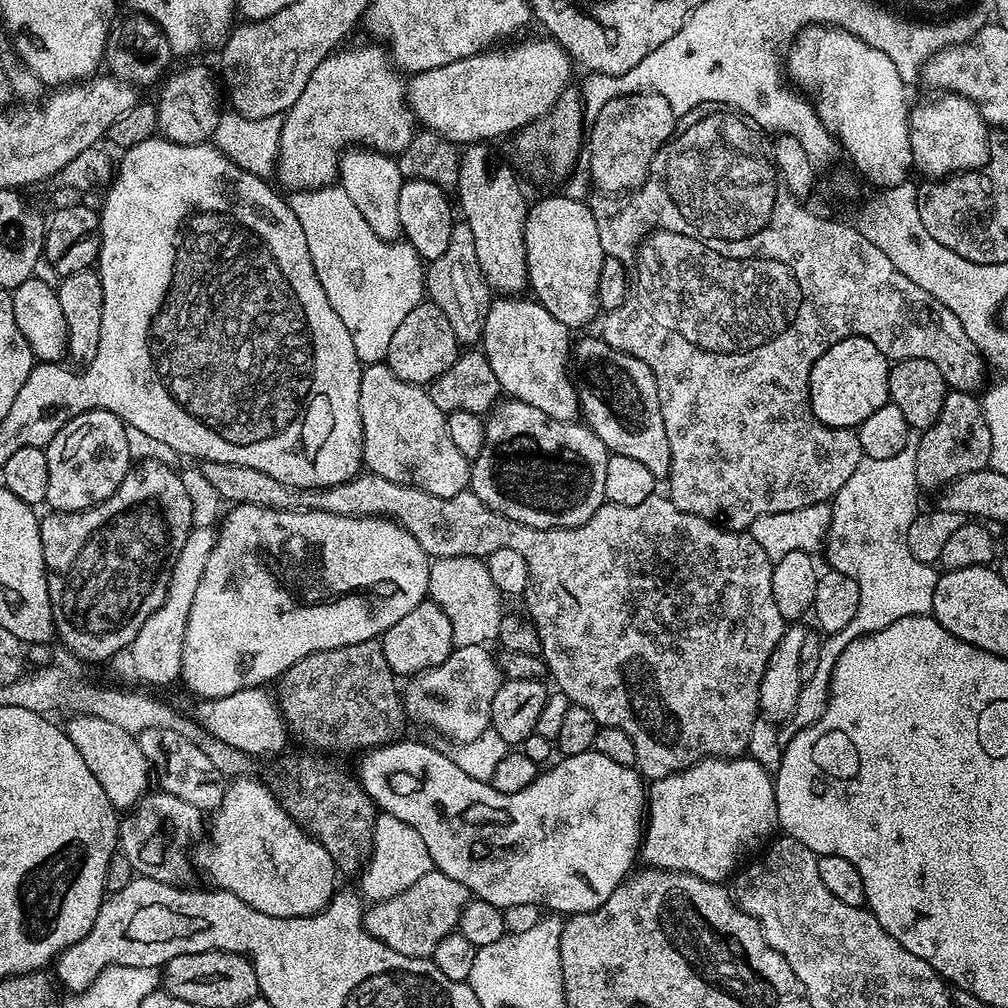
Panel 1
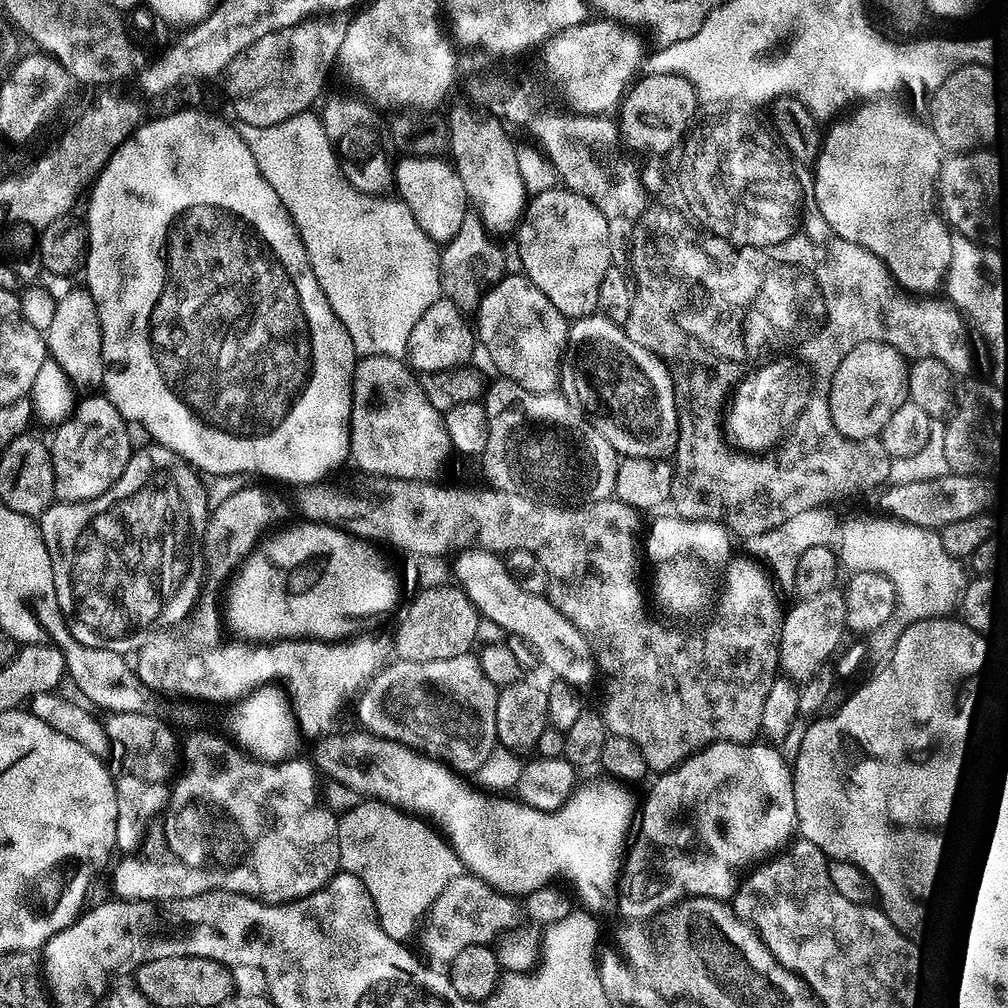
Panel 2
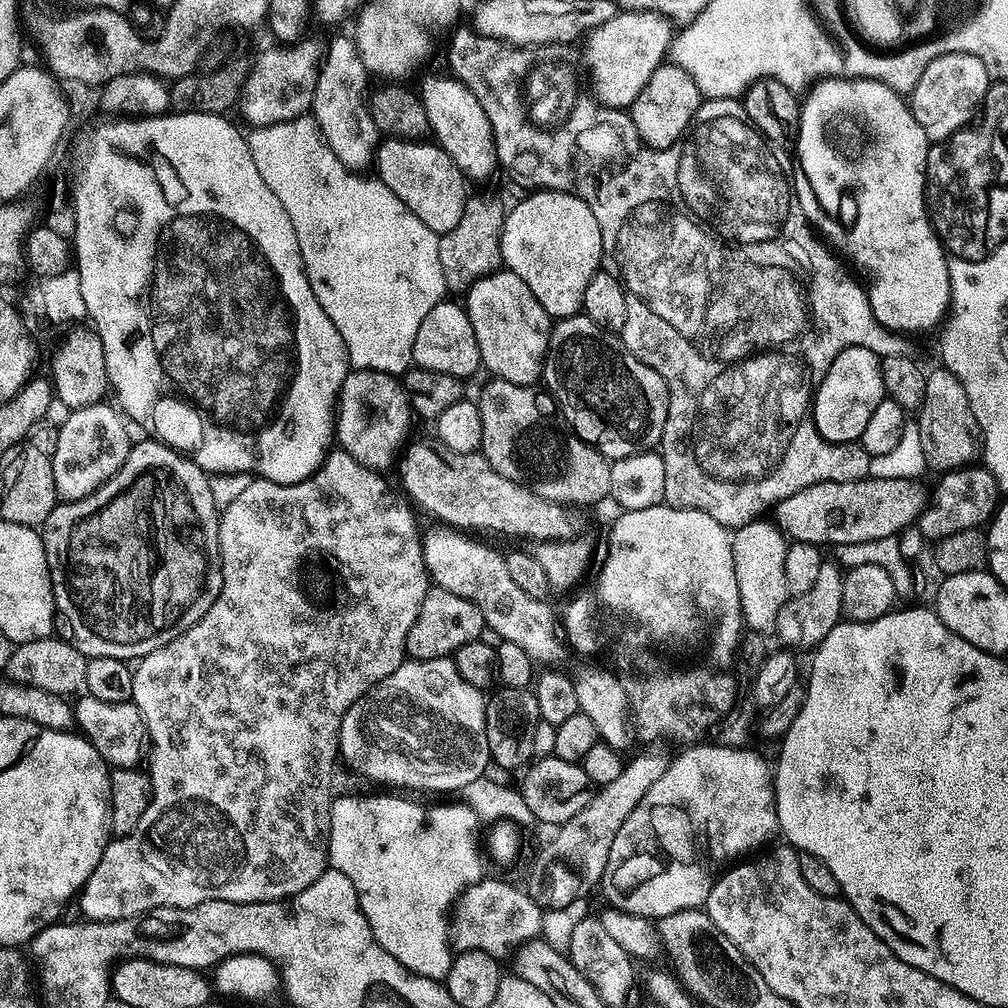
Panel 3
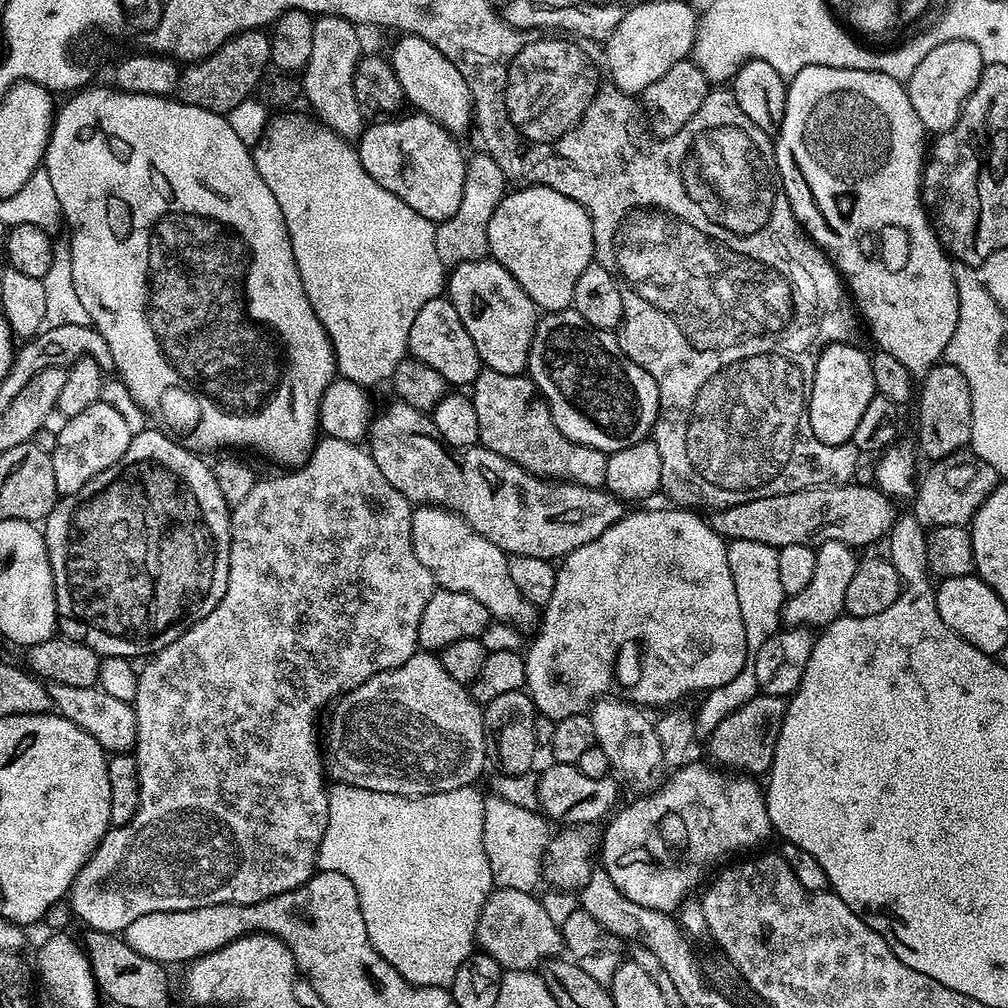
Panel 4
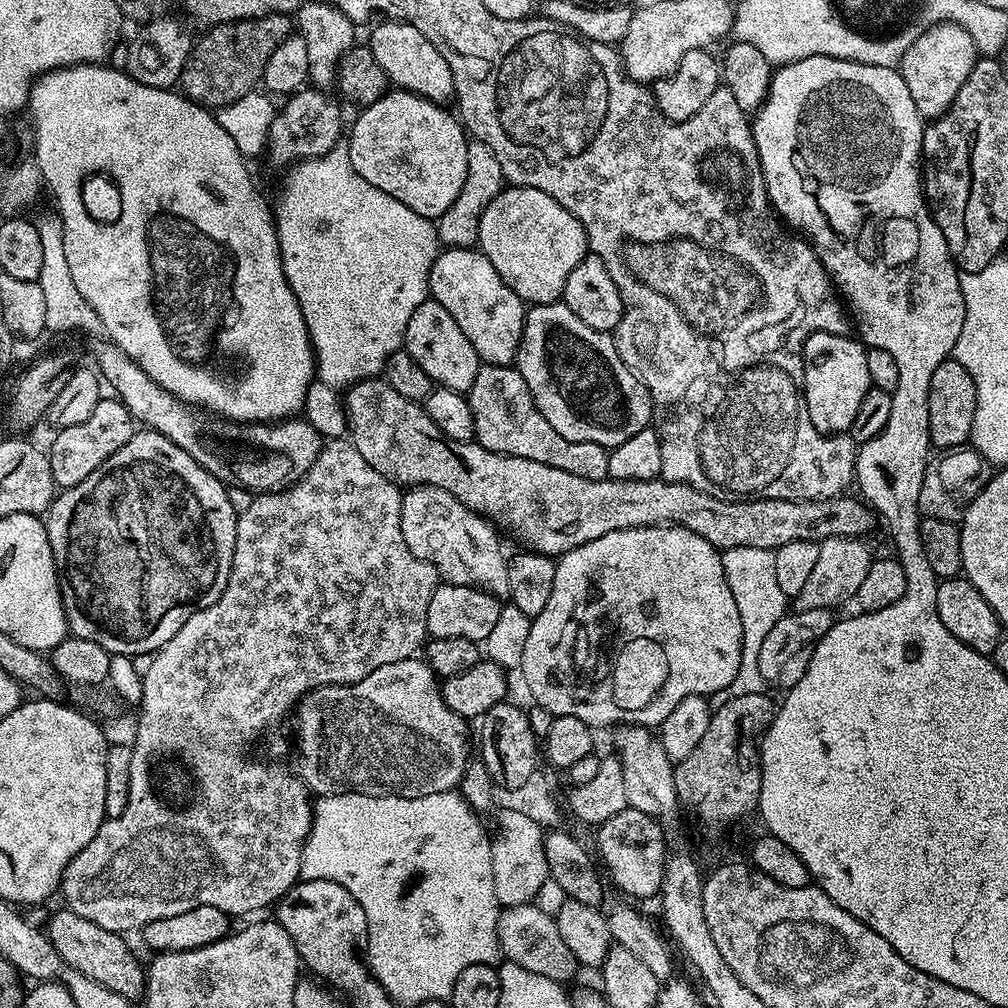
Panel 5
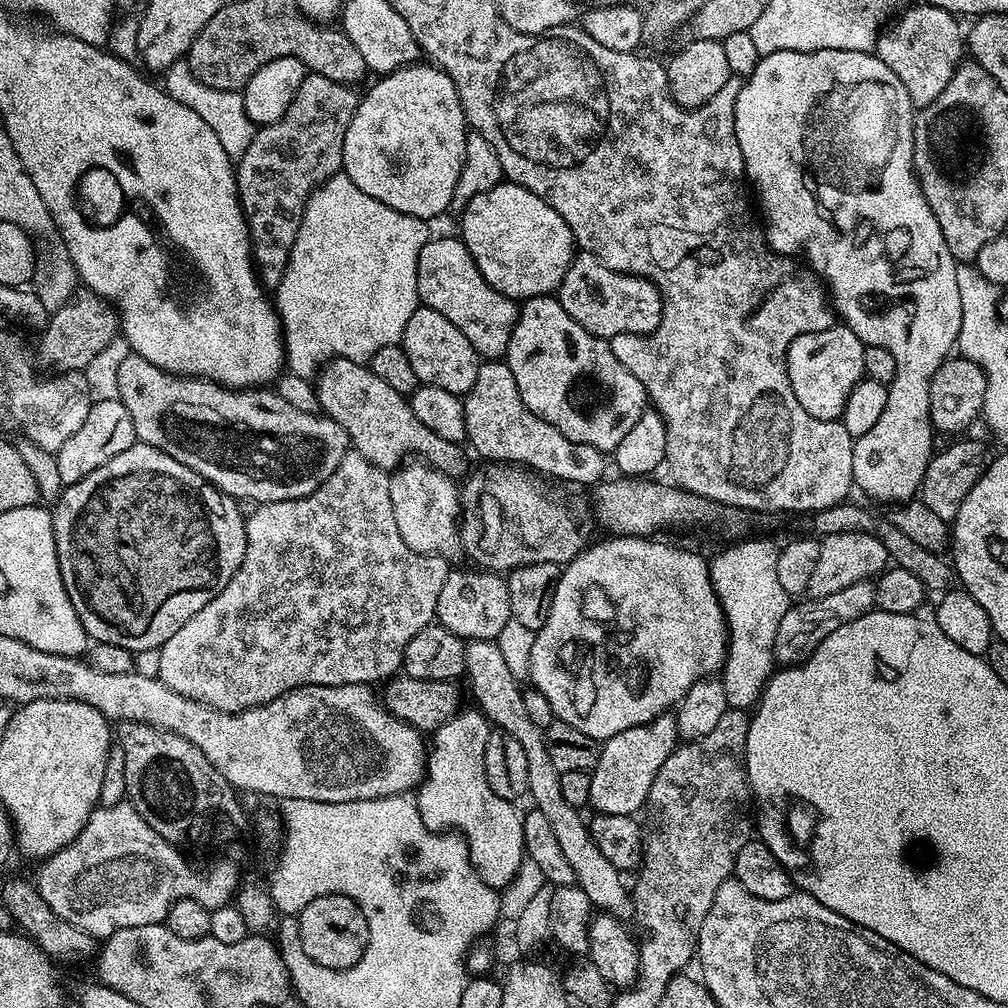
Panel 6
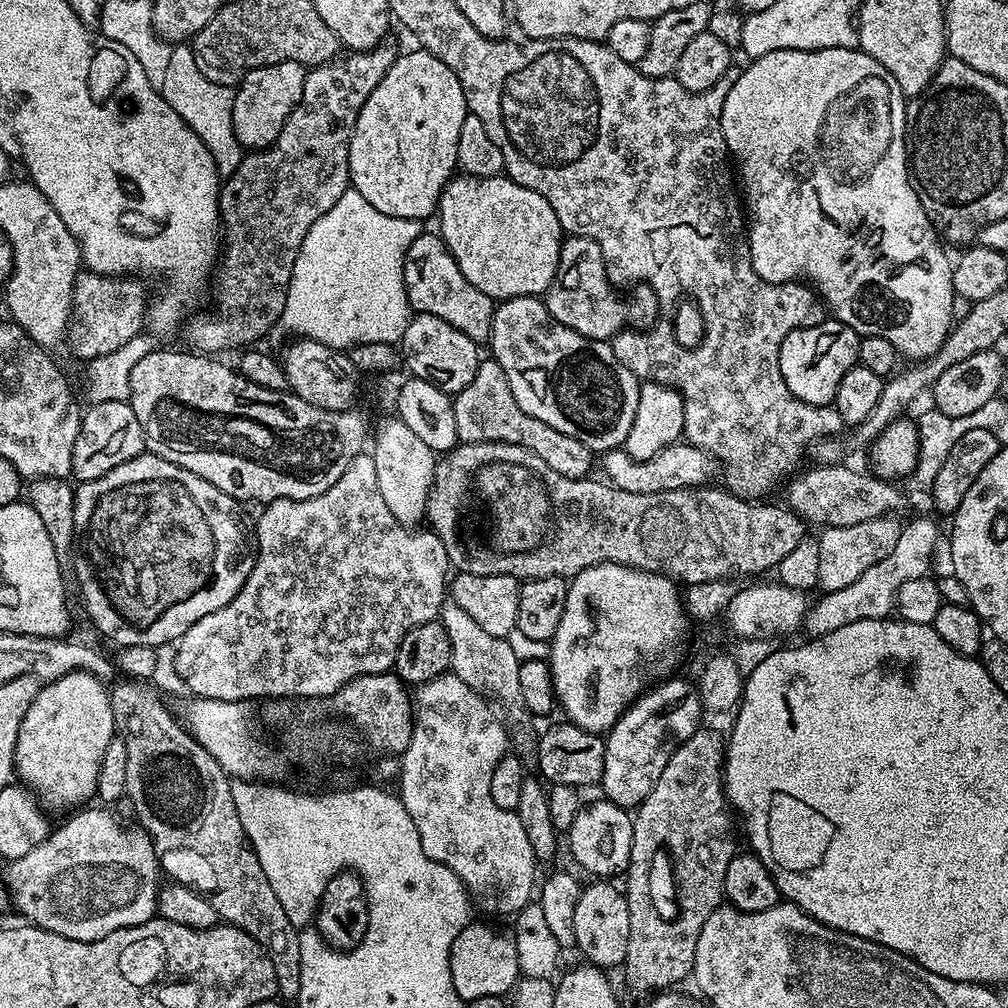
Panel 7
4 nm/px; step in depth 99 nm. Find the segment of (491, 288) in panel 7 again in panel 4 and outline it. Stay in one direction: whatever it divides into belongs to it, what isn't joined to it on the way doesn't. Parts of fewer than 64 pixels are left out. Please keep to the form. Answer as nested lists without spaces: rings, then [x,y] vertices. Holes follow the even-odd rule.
[[[533,183],[520,186],[517,192],[509,191],[501,200],[497,200],[496,209],[488,223],[488,250],[491,259],[497,260],[526,290],[529,298],[535,302],[537,309],[544,312],[563,312],[572,308],[574,286],[586,266],[594,263],[594,230],[592,220],[578,202],[558,194],[558,190],[545,184]]]

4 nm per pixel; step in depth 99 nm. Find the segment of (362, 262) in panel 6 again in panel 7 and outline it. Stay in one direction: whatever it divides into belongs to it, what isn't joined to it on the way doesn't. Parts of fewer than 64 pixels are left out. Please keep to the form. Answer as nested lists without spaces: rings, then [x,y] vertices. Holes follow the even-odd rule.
[[[349,186],[310,226],[286,294],[280,324],[296,338],[351,350],[356,344],[386,342],[399,345],[410,319],[404,285],[404,259],[422,231],[419,220],[382,214]]]

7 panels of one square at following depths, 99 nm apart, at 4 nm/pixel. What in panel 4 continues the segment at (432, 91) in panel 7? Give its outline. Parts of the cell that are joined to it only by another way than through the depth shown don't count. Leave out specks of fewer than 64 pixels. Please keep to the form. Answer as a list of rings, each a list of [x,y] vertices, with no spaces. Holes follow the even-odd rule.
[[[412,114],[416,116],[397,115],[395,118],[380,118],[369,123],[358,141],[360,161],[378,182],[378,186],[386,186],[390,194],[395,194],[410,206],[410,210],[418,210],[422,218],[433,222],[439,222],[450,218],[454,210],[458,210],[462,202],[462,186],[466,186],[466,152],[460,149],[460,144],[455,135],[447,132],[438,122],[434,122],[429,116]]]

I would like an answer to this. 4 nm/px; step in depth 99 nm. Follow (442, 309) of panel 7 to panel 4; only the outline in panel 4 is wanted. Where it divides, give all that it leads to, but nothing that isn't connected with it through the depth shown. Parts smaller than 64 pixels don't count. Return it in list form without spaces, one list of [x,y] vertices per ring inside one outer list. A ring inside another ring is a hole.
[[[485,258],[455,265],[446,276],[446,298],[458,310],[484,368],[519,376],[527,369],[538,309],[535,302],[497,260]]]

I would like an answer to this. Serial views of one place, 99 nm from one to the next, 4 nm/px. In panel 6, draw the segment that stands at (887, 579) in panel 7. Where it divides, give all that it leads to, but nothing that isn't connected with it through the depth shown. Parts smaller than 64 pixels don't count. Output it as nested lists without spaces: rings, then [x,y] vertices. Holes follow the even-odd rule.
[[[868,580],[854,582],[854,586],[846,586],[846,590],[838,590],[838,594],[829,594],[827,598],[804,598],[793,603],[786,610],[782,622],[778,622],[778,634],[774,634],[772,654],[775,663],[780,666],[803,664],[823,640],[830,638],[830,634],[838,630],[838,626],[865,616],[875,608],[876,590]]]

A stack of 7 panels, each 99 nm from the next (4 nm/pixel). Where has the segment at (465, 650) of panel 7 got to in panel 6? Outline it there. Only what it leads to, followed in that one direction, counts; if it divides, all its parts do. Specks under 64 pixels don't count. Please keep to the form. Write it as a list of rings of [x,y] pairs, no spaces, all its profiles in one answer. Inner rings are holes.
[[[473,640],[466,650],[465,664],[466,681],[472,687],[472,696],[477,700],[479,711],[488,717],[489,721],[499,731],[510,734],[522,746],[526,754],[526,774],[528,775],[527,795],[532,796],[532,804],[550,822],[550,830],[554,830],[554,838],[558,838],[558,847],[566,857],[566,862],[576,875],[576,884],[590,898],[593,909],[601,913],[616,916],[625,922],[634,916],[634,905],[629,889],[624,889],[621,869],[616,868],[598,850],[592,841],[589,825],[583,820],[581,809],[570,806],[566,798],[562,798],[562,782],[560,772],[554,770],[554,762],[550,762],[550,754],[546,751],[544,729],[534,726],[526,706],[522,702],[524,693],[518,679],[510,674],[505,659],[496,642],[491,640]]]

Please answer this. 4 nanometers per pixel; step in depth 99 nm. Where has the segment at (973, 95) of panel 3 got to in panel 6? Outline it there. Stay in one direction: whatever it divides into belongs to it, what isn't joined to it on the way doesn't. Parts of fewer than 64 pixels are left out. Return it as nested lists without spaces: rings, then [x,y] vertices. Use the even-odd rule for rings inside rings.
[[[930,2],[916,6],[901,11],[891,21],[892,29],[890,24],[876,41],[874,52],[886,66],[890,66],[890,70],[894,70],[898,82],[906,86],[913,109],[919,110],[930,106],[930,102],[946,90],[946,82],[954,78],[956,67],[962,62],[960,55],[965,55],[966,40],[962,28],[960,32],[961,21],[953,13],[945,8],[935,8]]]

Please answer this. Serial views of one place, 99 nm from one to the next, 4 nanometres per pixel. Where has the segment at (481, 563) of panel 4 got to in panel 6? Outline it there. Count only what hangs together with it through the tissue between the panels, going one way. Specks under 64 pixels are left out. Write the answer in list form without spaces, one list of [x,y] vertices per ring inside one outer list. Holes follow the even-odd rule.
[[[423,462],[405,463],[395,469],[389,477],[390,502],[398,532],[405,539],[406,546],[415,553],[441,555],[458,554],[461,549],[459,533],[460,493],[457,483]]]

